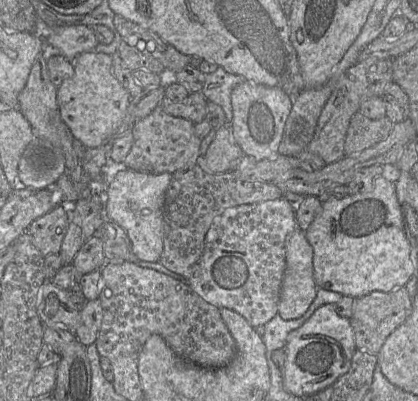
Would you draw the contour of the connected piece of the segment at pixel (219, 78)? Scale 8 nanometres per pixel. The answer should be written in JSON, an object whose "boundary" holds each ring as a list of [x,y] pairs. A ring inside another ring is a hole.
{"boundary":[[[221,66],[214,73],[205,74],[205,77],[206,81],[201,92],[208,101],[220,105],[225,113],[226,122],[232,123],[231,94],[233,89],[246,79],[240,75],[227,72]]]}

